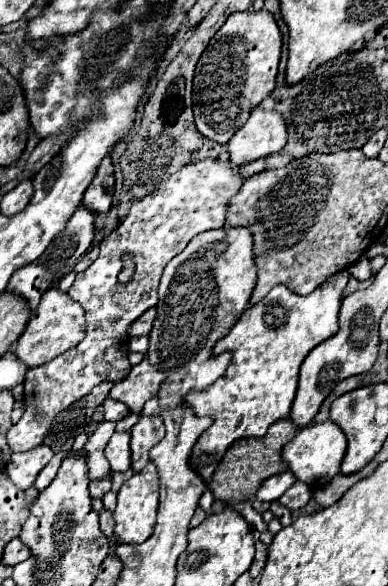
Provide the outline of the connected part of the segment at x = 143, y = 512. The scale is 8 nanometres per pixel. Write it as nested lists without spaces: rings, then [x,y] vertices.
[[[148,463],[140,473],[136,473],[132,479],[128,479],[122,489],[118,491],[118,505],[114,511],[116,527],[114,535],[118,543],[138,545],[146,541],[156,525],[156,511],[158,511],[158,473],[152,463]]]

